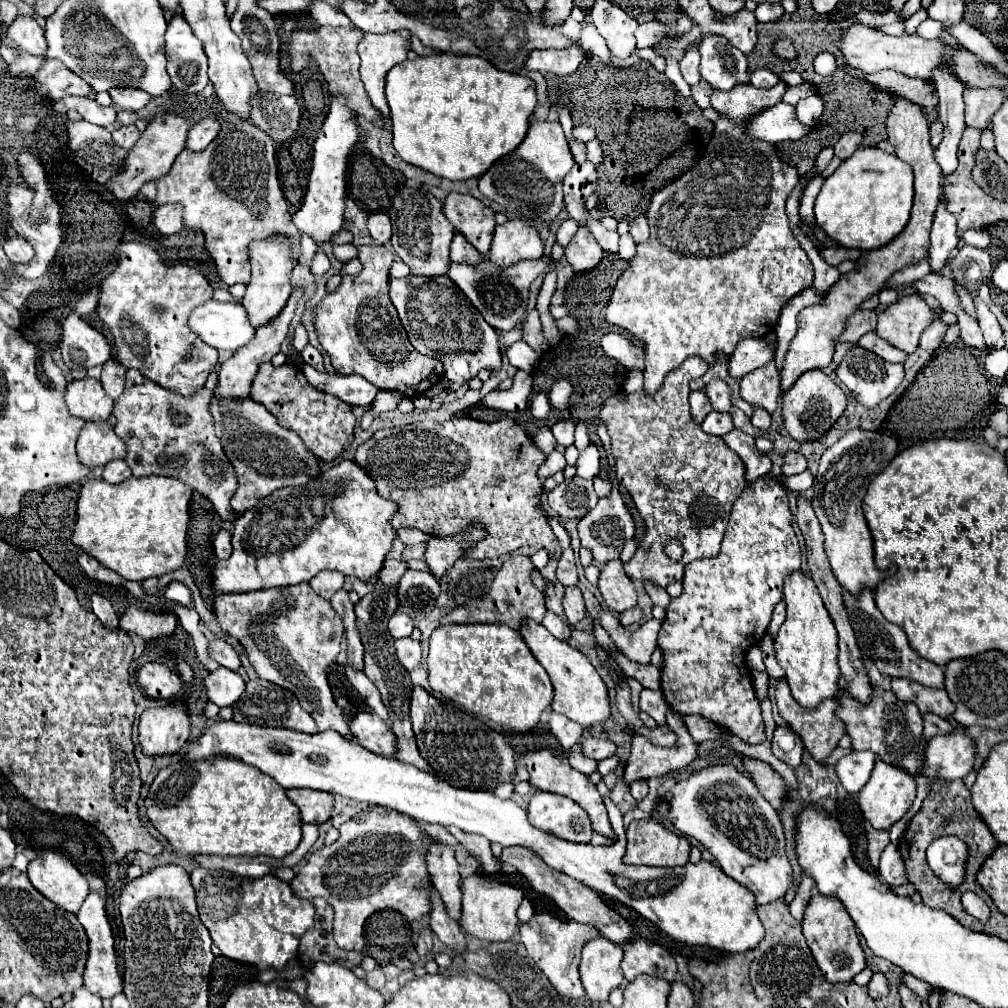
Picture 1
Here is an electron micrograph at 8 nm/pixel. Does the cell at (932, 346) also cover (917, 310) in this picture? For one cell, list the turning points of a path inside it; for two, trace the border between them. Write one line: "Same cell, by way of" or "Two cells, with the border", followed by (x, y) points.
Two cells, with the border (919, 347), (920, 336), (933, 322), (933, 309)

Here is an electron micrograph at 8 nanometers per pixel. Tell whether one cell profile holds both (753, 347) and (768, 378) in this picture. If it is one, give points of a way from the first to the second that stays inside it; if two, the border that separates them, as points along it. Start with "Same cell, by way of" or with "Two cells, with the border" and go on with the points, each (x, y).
Two cells, with the border (741, 379), (746, 374), (749, 374), (750, 372), (757, 370), (758, 368), (763, 368), (769, 362), (772, 362), (773, 359), (775, 359)

